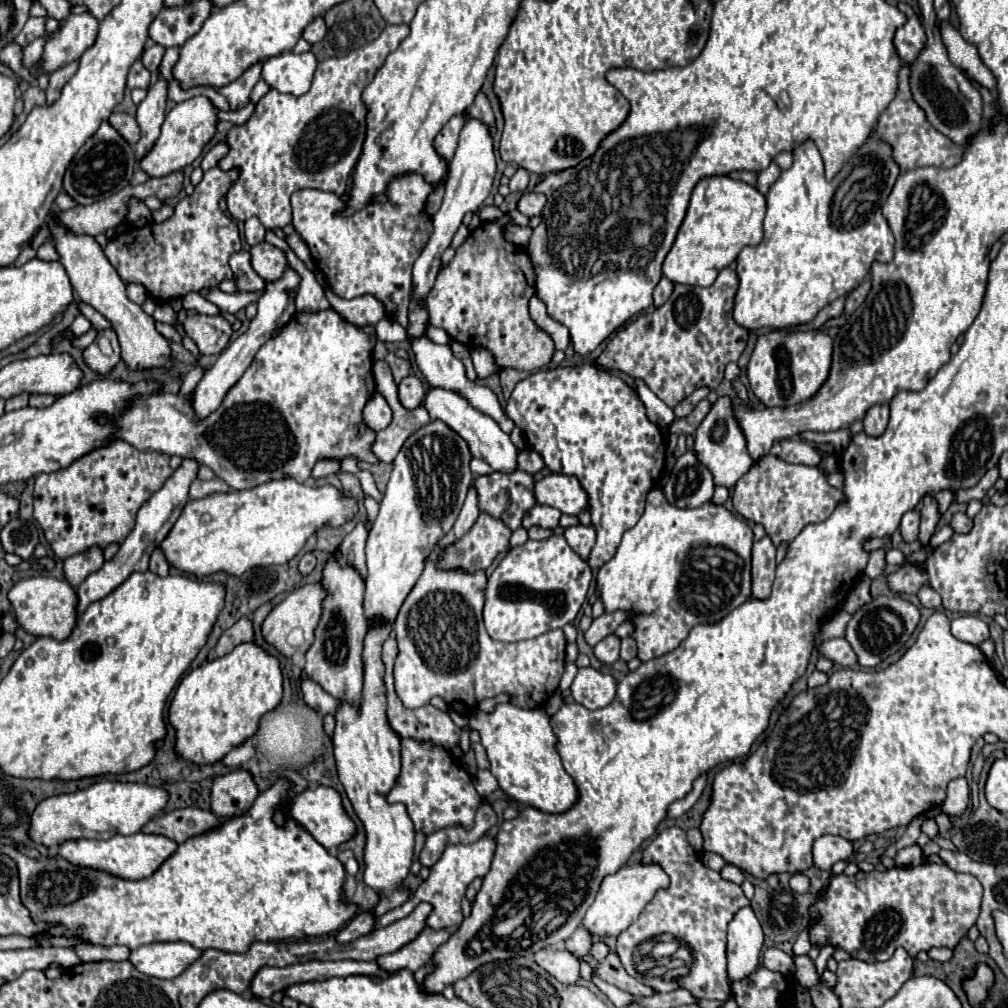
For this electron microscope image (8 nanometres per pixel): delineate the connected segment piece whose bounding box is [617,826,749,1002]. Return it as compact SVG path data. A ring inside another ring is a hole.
M679 826L665 828L659 832L651 844L643 850L643 864L659 864L669 876L669 888L661 888L655 898L645 906L641 916L627 928L627 932L619 934L617 938L617 956L621 958L623 968L633 976L639 978L643 984L651 986L655 992L669 992L679 988L687 988L695 998L709 998L709 1000L729 1000L731 988L727 980L727 924L731 916L741 908L747 906L749 900L745 898L741 886L721 878L719 872L707 868L697 858L695 850L689 846L685 832ZM663 932L673 934L679 942L685 942L693 950L693 964L691 972L685 978L673 982L665 982L663 978L641 978L633 966L633 950L643 940L659 936Z

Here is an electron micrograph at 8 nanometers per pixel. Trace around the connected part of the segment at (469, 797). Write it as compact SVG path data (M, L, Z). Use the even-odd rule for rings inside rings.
M401 740L401 774L399 774L399 784L391 790L391 796L387 800L393 802L403 802L407 804L407 812L415 824L417 832L437 832L439 828L445 826L455 826L463 824L465 828L471 828L475 810L481 804L481 796L477 794L473 786L473 778L449 756L439 746L433 744L423 744L417 740Z

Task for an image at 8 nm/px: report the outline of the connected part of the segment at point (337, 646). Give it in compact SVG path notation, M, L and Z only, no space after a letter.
M333 558L327 560L323 570L323 584L327 584L327 592L331 592L331 596L323 602L323 618L315 630L315 642L305 654L305 674L333 698L359 706L363 690L363 640L369 630L363 614L365 584L355 568L343 568Z

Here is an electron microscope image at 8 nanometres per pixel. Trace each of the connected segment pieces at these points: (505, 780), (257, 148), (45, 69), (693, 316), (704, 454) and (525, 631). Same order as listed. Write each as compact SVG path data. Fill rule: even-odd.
M499 704L491 714L477 710L469 718L469 726L481 732L481 744L485 746L491 764L489 770L505 796L545 814L563 814L579 800L577 786L565 772L561 756L555 750L555 734L545 708L527 712L513 704Z
M385 26L385 30L379 34L377 40L351 50L345 56L327 58L321 64L317 64L315 80L311 84L311 90L303 96L293 94L281 94L277 90L269 90L257 104L255 112L243 126L233 126L227 134L227 142L231 144L231 152L219 162L223 170L239 166L241 178L229 188L227 192L227 206L229 214L235 220L247 220L251 216L257 216L261 224L269 230L283 228L291 222L291 194L303 188L317 188L323 192L333 192L337 196L345 194L349 188L349 176L353 174L353 168L361 156L365 132L367 132L367 106L361 100L361 94L365 86L373 80L375 72L383 66L385 58L399 46L399 42L407 36L409 26Z
M71 14L65 18L57 32L49 36L49 42L43 48L41 56L41 74L51 74L63 68L69 62L81 58L81 54L95 42L97 38L97 18L87 14Z
M723 268L709 288L675 284L673 294L661 308L625 324L609 340L597 364L605 370L615 368L631 378L645 380L669 408L675 408L701 386L717 388L727 362L737 362L749 338L749 332L733 320L737 288L739 278L733 268Z
M727 396L719 398L705 416L705 420L701 422L701 426L697 428L693 446L697 460L713 474L715 486L725 486L725 488L733 488L737 480L743 474L747 474L749 468L753 466L751 456L747 456L747 444L743 444L743 432L739 432L739 424L735 424L735 416L731 416L731 408L733 404Z
M551 536L549 540L533 542L527 540L523 546L511 548L507 556L499 562L495 572L491 574L485 590L485 628L493 640L501 642L519 642L541 636L553 628L563 628L565 624L573 622L579 614L587 592L591 586L591 568L585 560L581 560L563 536Z

